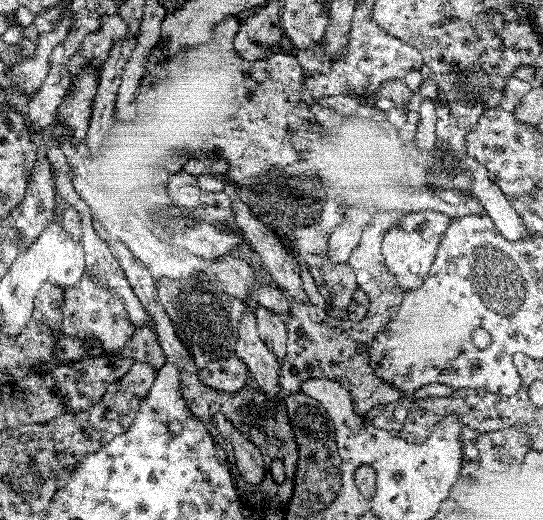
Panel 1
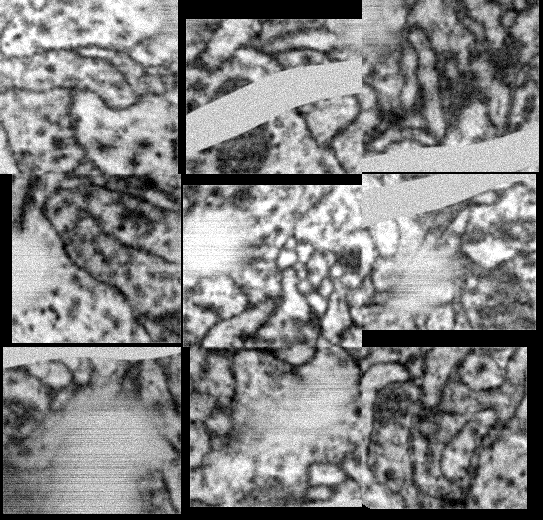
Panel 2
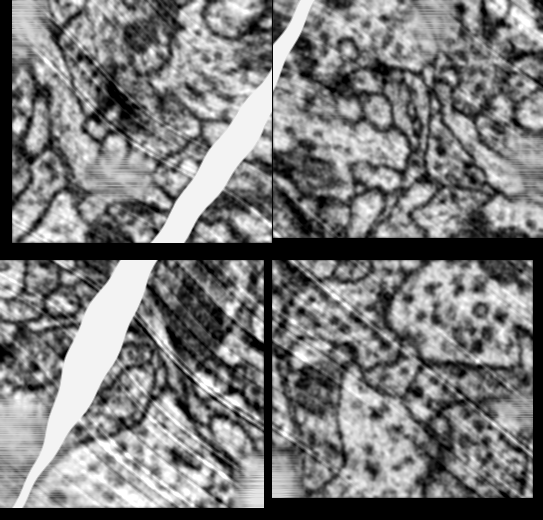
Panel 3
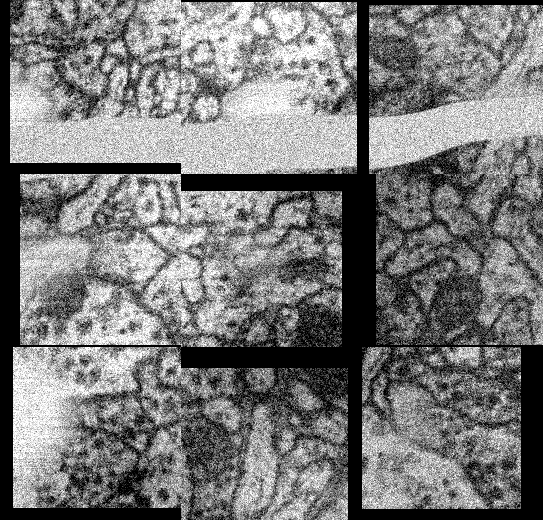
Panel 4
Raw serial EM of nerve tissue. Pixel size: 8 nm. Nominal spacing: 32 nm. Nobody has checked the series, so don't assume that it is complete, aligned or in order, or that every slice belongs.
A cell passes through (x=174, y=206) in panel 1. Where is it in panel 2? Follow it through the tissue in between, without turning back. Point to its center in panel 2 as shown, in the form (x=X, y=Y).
(x=519, y=224)

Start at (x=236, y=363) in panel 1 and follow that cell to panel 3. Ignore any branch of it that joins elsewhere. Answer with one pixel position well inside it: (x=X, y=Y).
(x=212, y=380)

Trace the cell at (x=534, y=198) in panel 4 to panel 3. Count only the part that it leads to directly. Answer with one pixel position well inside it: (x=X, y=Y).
(x=37, y=138)

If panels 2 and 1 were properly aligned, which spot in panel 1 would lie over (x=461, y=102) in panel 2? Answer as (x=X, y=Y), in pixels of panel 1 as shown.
(x=74, y=117)

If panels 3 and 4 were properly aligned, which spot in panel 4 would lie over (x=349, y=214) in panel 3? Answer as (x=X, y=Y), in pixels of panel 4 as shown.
(x=202, y=271)

